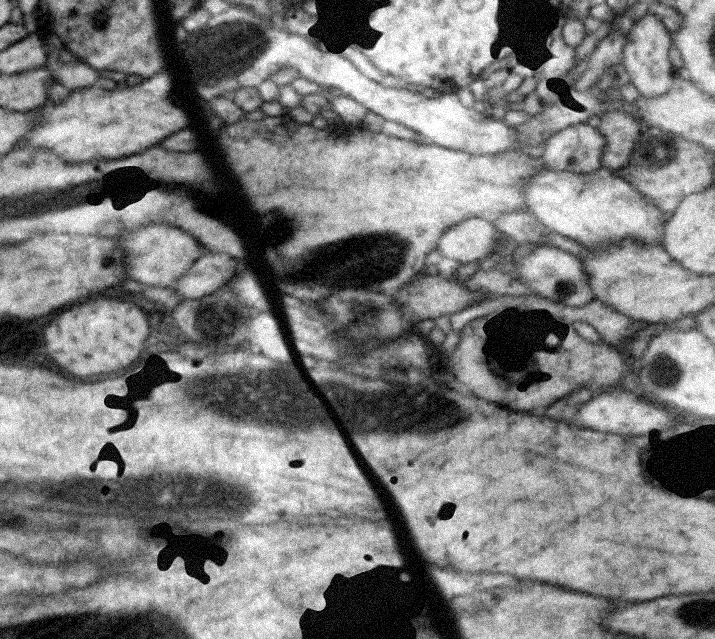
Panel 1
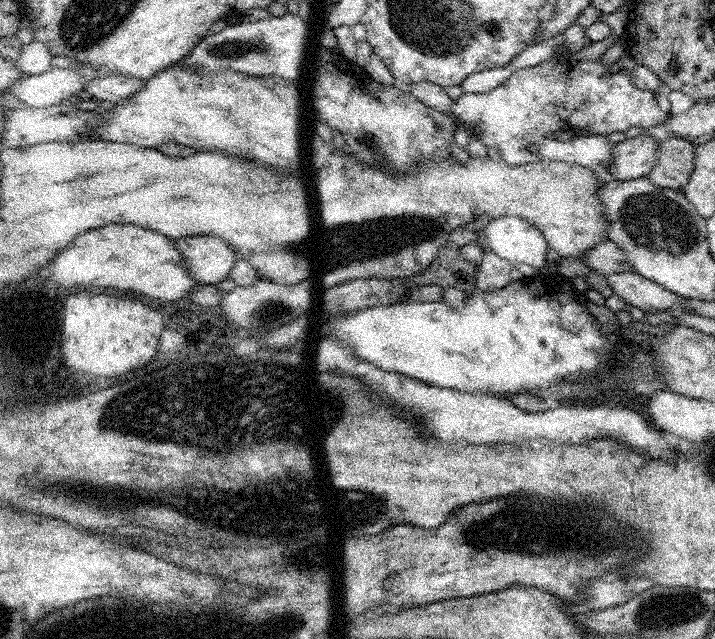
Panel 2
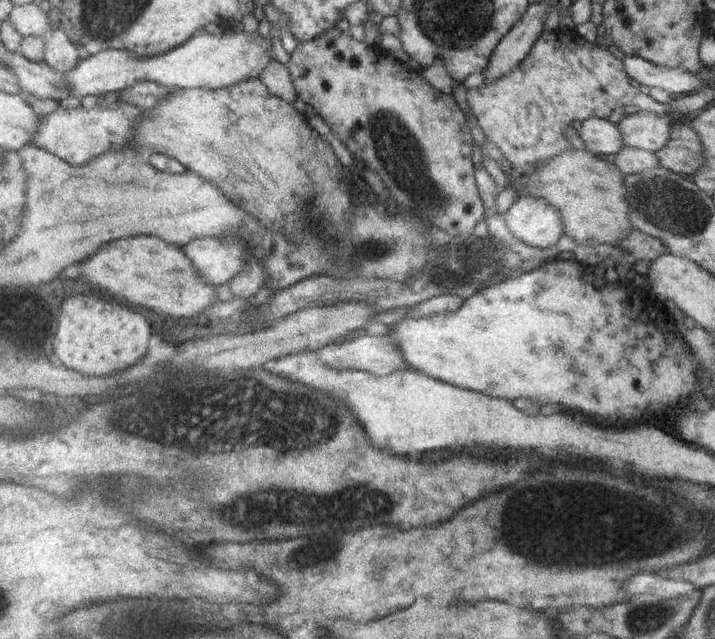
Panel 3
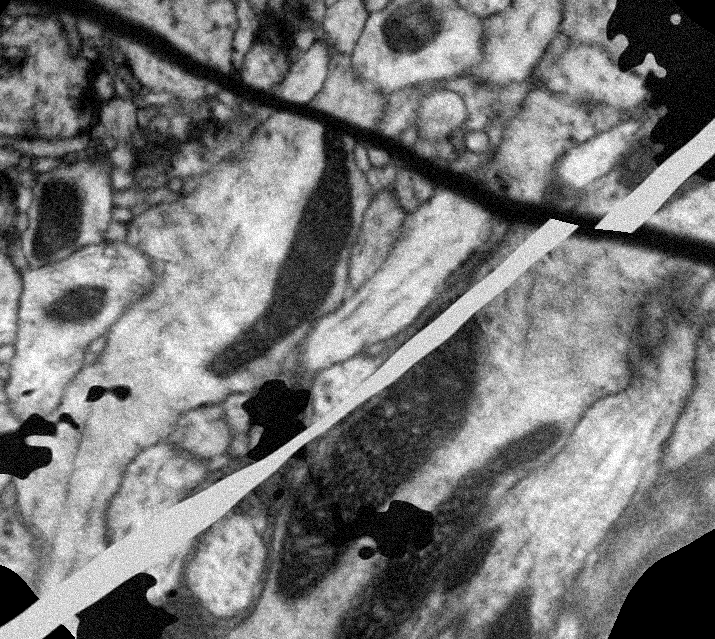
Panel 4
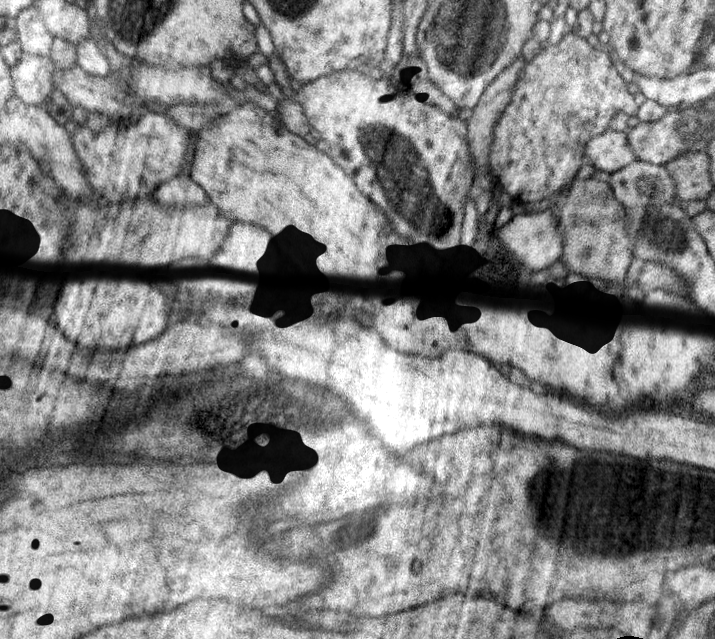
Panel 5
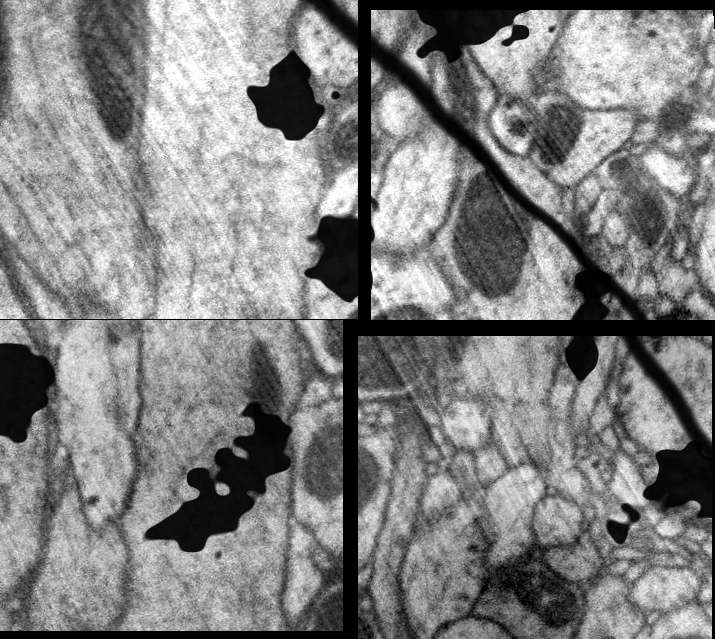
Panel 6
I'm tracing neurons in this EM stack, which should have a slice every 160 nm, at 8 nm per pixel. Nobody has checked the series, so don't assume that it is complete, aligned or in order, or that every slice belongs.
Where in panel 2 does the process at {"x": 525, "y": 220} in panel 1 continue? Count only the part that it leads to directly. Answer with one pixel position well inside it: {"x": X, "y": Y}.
{"x": 608, "y": 259}

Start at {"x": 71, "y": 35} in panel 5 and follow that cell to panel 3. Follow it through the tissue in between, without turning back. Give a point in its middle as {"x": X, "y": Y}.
{"x": 29, "y": 21}

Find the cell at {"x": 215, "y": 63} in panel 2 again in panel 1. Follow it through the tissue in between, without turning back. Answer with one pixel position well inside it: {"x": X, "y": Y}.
{"x": 236, "y": 50}

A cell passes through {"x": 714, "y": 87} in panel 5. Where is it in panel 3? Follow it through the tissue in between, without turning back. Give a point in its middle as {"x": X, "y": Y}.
{"x": 677, "y": 83}

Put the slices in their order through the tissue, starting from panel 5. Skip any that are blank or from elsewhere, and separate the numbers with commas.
5, 3, 2, 4, 1, 6

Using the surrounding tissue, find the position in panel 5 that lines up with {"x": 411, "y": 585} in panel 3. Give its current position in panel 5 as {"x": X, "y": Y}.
{"x": 422, "y": 579}

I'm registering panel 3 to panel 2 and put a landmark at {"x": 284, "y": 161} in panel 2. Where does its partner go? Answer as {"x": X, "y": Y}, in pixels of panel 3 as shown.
{"x": 256, "y": 167}

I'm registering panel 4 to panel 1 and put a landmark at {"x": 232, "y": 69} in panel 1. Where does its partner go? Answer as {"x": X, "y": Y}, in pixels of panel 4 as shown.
{"x": 76, "y": 211}

